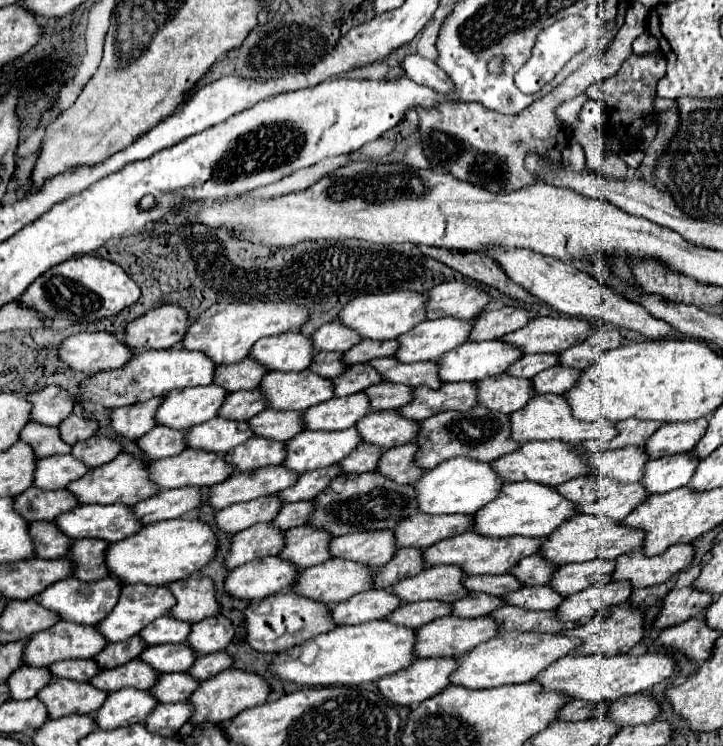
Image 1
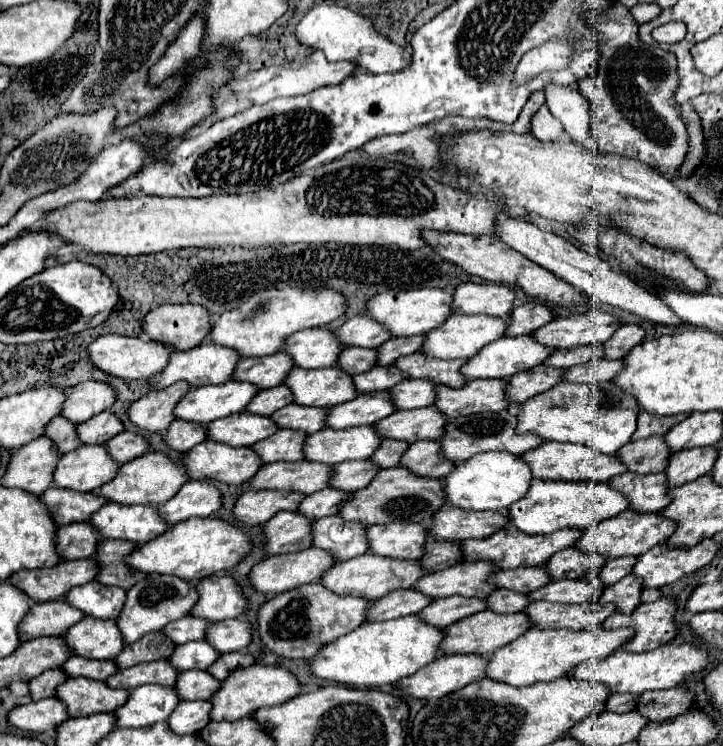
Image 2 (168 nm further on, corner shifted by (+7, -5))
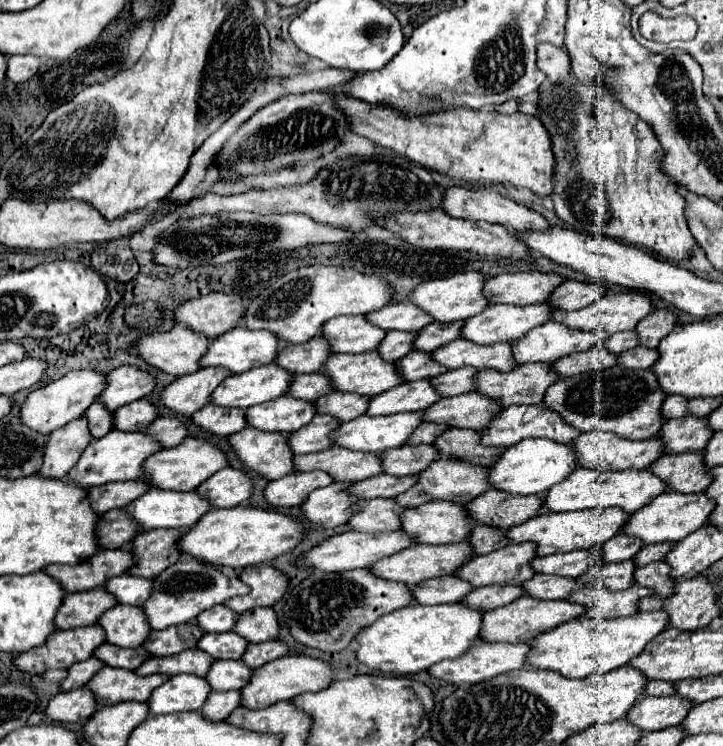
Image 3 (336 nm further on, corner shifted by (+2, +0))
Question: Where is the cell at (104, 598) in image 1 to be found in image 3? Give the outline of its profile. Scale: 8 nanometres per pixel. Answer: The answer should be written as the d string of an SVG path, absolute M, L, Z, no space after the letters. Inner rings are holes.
M118 575L104 583L104 591L116 597L120 605L142 605L152 589L150 579L136 579L132 575Z

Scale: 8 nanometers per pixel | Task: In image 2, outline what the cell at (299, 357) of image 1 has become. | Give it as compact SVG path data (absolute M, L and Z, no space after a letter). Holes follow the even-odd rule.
M311 328L289 336L283 352L293 356L301 368L327 368L337 364L335 360L339 360L343 350L345 344L339 344L333 330Z

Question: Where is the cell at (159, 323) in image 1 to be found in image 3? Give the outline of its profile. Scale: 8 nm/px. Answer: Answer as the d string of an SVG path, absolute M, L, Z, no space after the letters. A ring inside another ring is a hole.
M208 293L198 299L184 301L174 309L174 321L186 325L188 329L216 339L218 335L234 329L244 313L240 295Z

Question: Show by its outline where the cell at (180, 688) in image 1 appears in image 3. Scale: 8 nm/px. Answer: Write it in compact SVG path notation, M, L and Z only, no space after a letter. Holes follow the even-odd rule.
M214 661L206 679L212 691L230 691L230 689L244 687L250 675L252 675L252 669L248 669L244 663Z

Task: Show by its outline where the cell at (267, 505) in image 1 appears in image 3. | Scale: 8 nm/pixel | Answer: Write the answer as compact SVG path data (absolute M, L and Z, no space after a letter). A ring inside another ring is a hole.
M310 471L310 473L292 473L282 479L270 481L264 489L264 499L272 507L296 507L300 505L308 493L322 489L332 483L332 477L324 471Z

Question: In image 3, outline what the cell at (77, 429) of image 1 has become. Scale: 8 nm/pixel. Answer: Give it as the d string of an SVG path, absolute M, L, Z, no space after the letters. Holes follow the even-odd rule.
M146 399L132 401L114 411L114 429L118 431L144 431L158 415L158 409Z

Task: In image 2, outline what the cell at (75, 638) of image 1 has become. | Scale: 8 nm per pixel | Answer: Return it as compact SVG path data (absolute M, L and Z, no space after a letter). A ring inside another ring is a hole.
M85 616L79 624L71 626L63 638L77 656L95 660L113 660L125 648L117 620Z

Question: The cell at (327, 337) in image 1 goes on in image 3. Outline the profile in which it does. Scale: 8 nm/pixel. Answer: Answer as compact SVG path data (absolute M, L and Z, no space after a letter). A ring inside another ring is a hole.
M392 303L368 313L368 321L384 331L420 331L432 319L412 303ZM394 305L394 307L392 307Z

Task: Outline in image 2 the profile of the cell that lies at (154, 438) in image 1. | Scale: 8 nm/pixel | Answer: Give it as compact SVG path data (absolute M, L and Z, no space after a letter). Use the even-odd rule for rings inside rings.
M175 420L169 426L169 434L167 434L167 444L175 450L187 452L193 446L201 444L207 440L207 424L199 424L199 422L187 422L187 420Z

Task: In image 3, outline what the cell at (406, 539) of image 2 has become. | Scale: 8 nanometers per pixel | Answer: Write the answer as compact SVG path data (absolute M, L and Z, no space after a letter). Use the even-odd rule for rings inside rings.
M426 503L416 509L406 509L400 515L400 523L402 531L416 545L460 543L472 527L464 505L458 503Z

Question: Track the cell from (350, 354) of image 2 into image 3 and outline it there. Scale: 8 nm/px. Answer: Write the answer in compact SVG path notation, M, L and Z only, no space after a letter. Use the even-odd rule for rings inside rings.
M388 331L386 337L380 341L380 347L376 349L378 355L382 355L384 361L398 361L400 357L408 355L412 351L412 341L414 333L404 333L404 331Z

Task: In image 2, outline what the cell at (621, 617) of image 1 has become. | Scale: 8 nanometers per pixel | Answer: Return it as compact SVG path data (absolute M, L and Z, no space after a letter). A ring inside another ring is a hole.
M661 596L655 602L641 604L631 614L631 624L617 626L637 630L635 642L631 640L631 644L625 644L623 650L647 652L671 642L679 634L679 628L675 626L675 612L677 612L677 600L673 596Z

